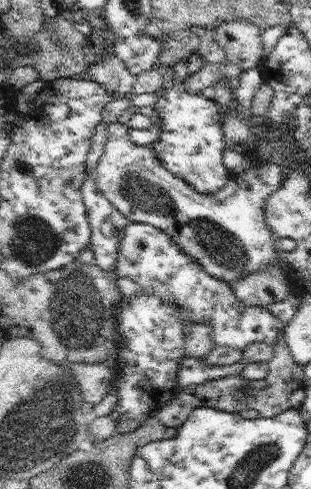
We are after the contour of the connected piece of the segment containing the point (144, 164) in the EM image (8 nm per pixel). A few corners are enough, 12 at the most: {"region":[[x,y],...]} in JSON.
{"region":[[106,126],[95,174],[129,223],[167,233],[234,286],[278,262],[265,201],[286,167],[256,160],[201,194]]}

